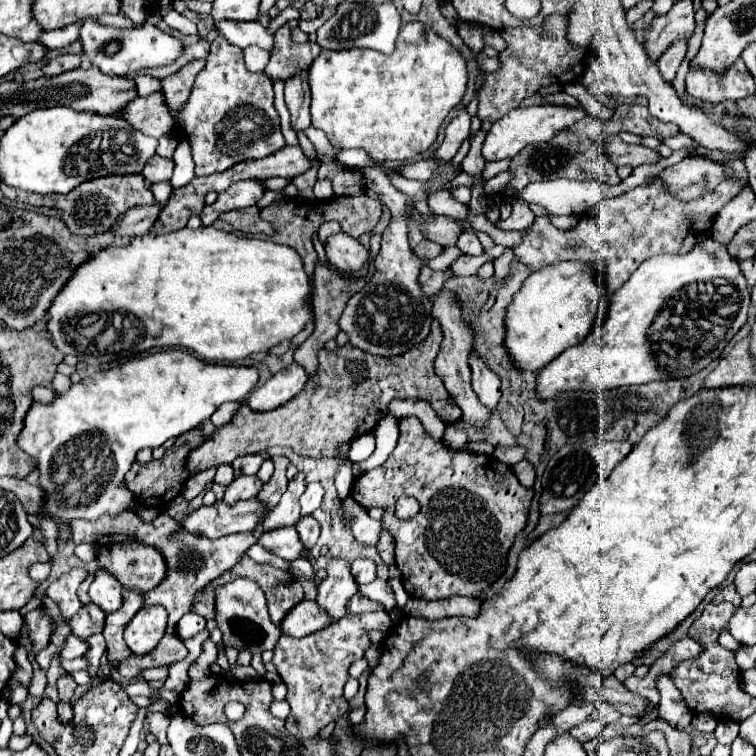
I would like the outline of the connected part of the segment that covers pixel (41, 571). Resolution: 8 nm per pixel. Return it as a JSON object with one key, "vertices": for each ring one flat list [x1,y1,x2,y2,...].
{"vertices":[[36,562,28,568,28,576,36,582,44,582,50,576,50,568,52,568,50,562]]}

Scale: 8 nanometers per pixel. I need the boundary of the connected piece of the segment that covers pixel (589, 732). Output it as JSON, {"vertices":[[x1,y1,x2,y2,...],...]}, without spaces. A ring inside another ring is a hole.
{"vertices":[[594,720,594,722,582,722,580,726,574,726,574,728,570,730,570,734,572,734,578,742,588,742,588,740,596,738,602,728,604,728,604,724,602,724,602,722,596,722,596,720]]}

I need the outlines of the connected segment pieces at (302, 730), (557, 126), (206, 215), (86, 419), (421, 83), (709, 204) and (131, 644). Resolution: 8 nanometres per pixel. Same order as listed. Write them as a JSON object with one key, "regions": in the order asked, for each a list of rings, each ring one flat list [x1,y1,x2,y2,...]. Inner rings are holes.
{"regions":[[[386,610,368,612,368,614,346,614,342,620,308,634,304,638,294,638,282,634,274,646,274,666,282,682,288,688,286,702,292,706,290,716,286,718,286,728,298,738,310,738,318,734,328,722,338,720,346,710,348,702,344,700,342,688,348,678,348,668,354,660,362,658,370,646,368,630,388,630,392,618]],[[540,104,540,106,520,106,508,112,504,118,492,124,490,132,486,134,482,156,486,162,512,158,518,154,526,144,542,144,550,142,554,138,554,132,560,132,578,120,586,118,586,110,582,106,552,106,552,104]],[[242,180,242,182,234,184,230,190,224,190,212,206,204,206,204,210,200,214,202,224,210,226,222,212,254,206,264,196,264,192,266,192,266,188,260,180]],[[162,350,162,352,154,352,154,354,148,354,146,358,140,358,140,360,130,360,118,368,112,368,112,370,104,370,104,372,98,372,94,374,94,378,88,378,88,384,86,382,78,382,78,384,72,384,68,392,64,394,56,394,56,398,50,402,50,404,44,404,40,400,34,400,26,418,24,418,24,428,18,436,18,448,22,452,26,452,30,458,36,460,36,470,38,470,38,484,42,486,42,492,44,492,44,498,42,498,42,512,38,514,40,518,52,518,58,526,58,542,60,540,68,540,70,534,72,534,72,520,76,518,82,518,82,520,98,520,100,516,104,514,110,514,110,516,118,516,126,510,132,510,136,512,138,510,138,504,134,502,134,494,126,488,126,482,124,482,124,476,126,472,132,468,132,464,136,462,136,454,142,450,142,448,158,448,162,446,168,438,178,438,180,434,188,432,188,430,194,430,196,426,200,426,204,420,208,420,214,410,224,404,224,402,238,402,238,400,244,400,254,384,258,382,258,370,256,368,246,368,246,366,220,366,220,364,208,364,208,362,202,362,198,360,196,356,184,352,184,350]],[[418,20,406,22,400,28,398,44,390,56,364,48,342,52,322,50,318,60,314,60,310,66,308,74,312,92,312,126,322,128,332,146,340,150,364,148,378,162,406,162,416,154,426,152,434,144,444,118,462,102,468,82,464,56,446,38]],[[738,156,726,162,726,174,734,176,738,182,724,180,712,192,706,192,686,204,674,192,666,190,662,180,646,182,630,192,602,200,600,204,592,206,580,218,578,226,566,232,554,228,548,216,536,218,522,238,522,244,514,248,514,254,520,262,532,266,534,270,560,260,590,260,596,264,596,270,604,274,608,294,612,294,632,276,632,272,646,258,658,254,688,252,696,244,696,228,698,232,706,232,718,216,720,208,746,184,746,166]],[[140,608,138,614,128,622,124,630,124,640,128,648,142,656,156,648,166,630,166,610,164,608]]]}

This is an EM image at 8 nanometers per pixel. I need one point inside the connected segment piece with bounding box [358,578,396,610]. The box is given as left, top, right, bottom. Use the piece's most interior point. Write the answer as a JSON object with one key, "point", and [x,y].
{"point":[379,590]}

